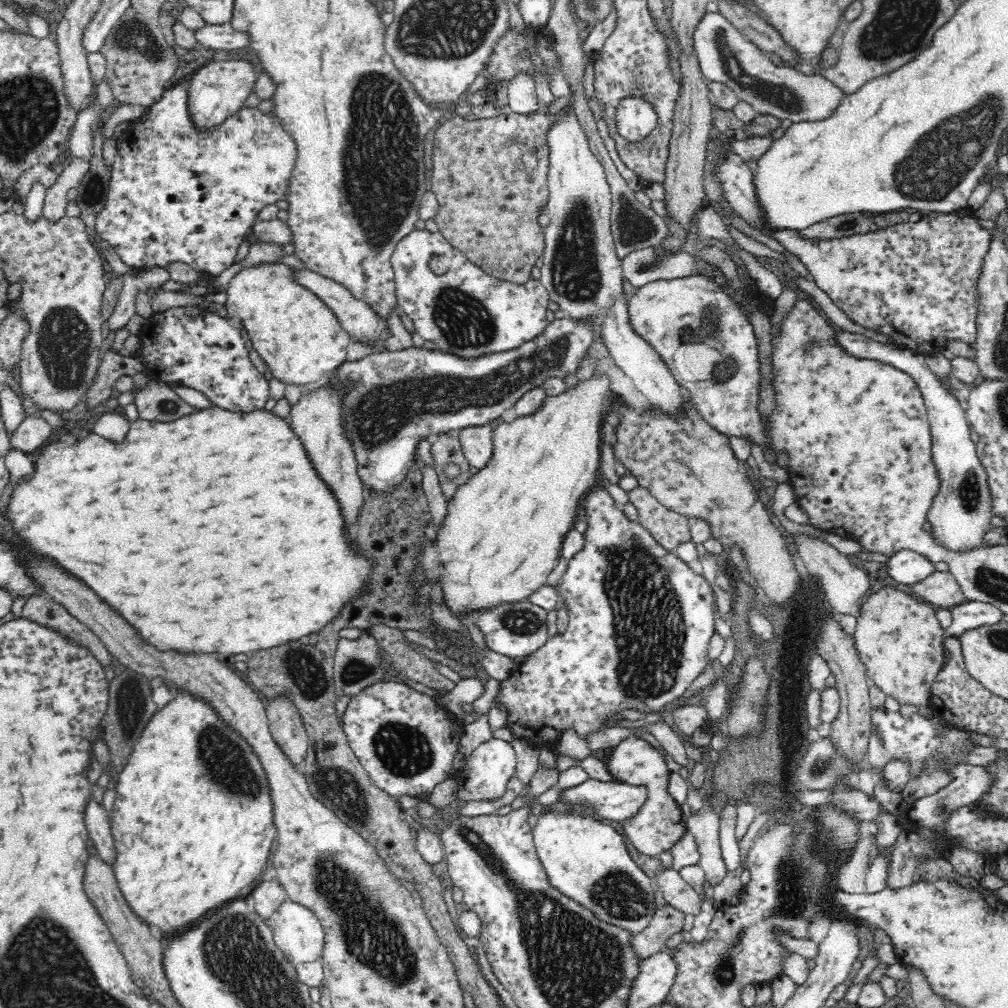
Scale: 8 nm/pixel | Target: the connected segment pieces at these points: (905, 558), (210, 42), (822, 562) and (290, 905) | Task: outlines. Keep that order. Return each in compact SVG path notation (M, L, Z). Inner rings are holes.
M902 549L888 556L887 575L898 584L914 584L930 576L934 566L917 552Z
M230 22L210 25L194 30L197 42L213 50L230 50L250 47L252 35L248 31L236 30Z
M798 532L798 534L792 534L788 539L794 542L796 552L806 565L810 575L820 579L822 591L824 591L831 610L837 615L848 614L848 616L854 616L858 619L863 612L866 598L872 594L872 582L870 582L868 573L866 574L863 569L854 566L846 554L836 550L830 542L826 542L820 536L810 536L810 534Z
M284 902L267 919L278 948L290 964L321 960L325 932L318 917L297 902Z

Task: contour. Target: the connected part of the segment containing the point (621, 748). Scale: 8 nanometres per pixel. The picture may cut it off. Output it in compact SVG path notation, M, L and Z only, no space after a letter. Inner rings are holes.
M634 734L622 740L612 749L614 752L608 758L606 766L614 780L636 787L648 787L647 804L634 818L621 823L627 842L636 846L640 852L650 856L670 851L686 832L687 824L682 818L680 805L672 801L672 797L668 797L668 780L671 772L667 768L664 754L646 740L635 737Z

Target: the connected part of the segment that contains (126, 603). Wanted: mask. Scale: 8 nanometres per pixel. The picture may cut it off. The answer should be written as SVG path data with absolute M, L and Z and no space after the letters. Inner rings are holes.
M220 407L198 409L173 422L132 422L130 434L122 444L106 442L104 438L90 434L80 444L68 448L64 442L53 442L39 454L36 472L18 484L10 494L8 512L12 512L12 524L20 534L40 552L52 556L64 564L70 572L80 576L96 594L108 604L120 610L142 632L146 640L158 648L176 648L184 652L222 652L222 654L246 654L252 650L266 650L296 642L304 636L312 636L352 602L364 598L372 590L370 574L375 564L366 552L358 552L358 546L346 534L346 522L342 506L332 488L320 478L314 468L300 436L292 429L289 418L282 418L271 410L232 412Z

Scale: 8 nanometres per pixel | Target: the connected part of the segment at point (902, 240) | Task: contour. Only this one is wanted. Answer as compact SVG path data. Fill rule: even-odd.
M714 129L717 133L717 140L722 142L724 147L724 156L722 156L715 164L715 174L720 180L720 188L722 188L722 194L736 211L742 220L746 220L752 228L760 230L762 234L770 236L772 240L776 240L780 246L784 246L787 252L798 256L803 262L804 266L809 270L813 276L813 280L816 281L816 285L823 290L825 294L830 296L830 299L851 319L871 330L884 333L888 336L890 341L896 342L897 345L906 345L906 347L913 353L922 354L939 354L941 353L948 342L951 340L961 340L968 344L974 343L976 336L976 279L980 274L980 267L987 253L988 245L991 239L991 231L981 226L976 220L974 212L969 209L960 209L959 211L952 212L952 214L938 214L937 212L930 212L922 214L922 217L918 221L909 221L906 224L894 224L894 226L888 226L888 228L880 227L876 231L870 231L868 234L857 234L851 237L833 238L833 239L818 239L818 237L805 237L802 232L792 229L774 228L768 217L766 211L763 209L763 205L760 204L758 199L758 193L756 193L755 176L752 169L750 169L748 163L744 161L738 154L734 153L730 149L730 140L721 136L719 131Z

